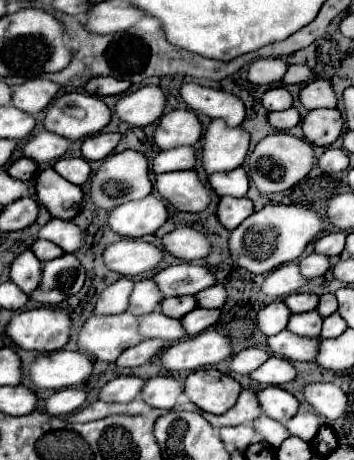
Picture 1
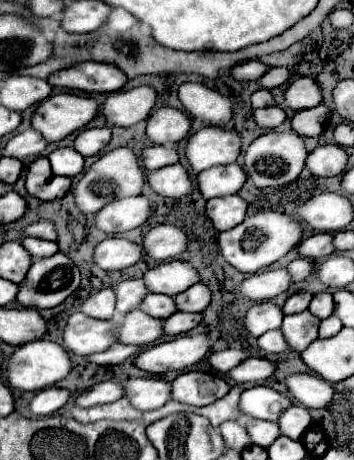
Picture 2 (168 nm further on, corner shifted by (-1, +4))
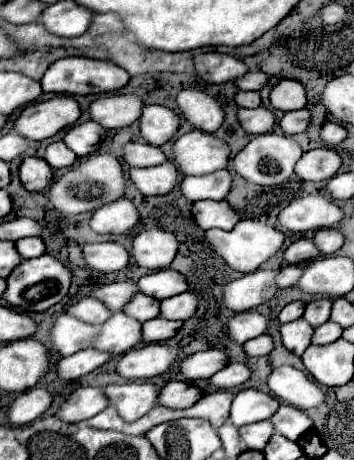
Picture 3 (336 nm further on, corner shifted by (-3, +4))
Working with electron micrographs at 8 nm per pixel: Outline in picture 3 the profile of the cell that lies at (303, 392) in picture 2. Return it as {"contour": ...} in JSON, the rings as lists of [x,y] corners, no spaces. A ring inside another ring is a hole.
{"contour":[[[279,366],[267,376],[267,386],[273,396],[295,408],[307,410],[325,402],[323,390],[293,366]]]}

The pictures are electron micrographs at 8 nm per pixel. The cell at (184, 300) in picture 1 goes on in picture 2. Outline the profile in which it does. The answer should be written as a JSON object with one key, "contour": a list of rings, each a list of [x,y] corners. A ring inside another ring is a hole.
{"contour":[[[147,294],[147,298],[141,302],[141,310],[145,310],[153,318],[167,318],[177,312],[175,298],[165,294]]]}

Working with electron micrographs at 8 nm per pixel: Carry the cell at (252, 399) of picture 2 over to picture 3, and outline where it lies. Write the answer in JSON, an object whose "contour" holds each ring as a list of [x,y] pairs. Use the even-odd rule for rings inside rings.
{"contour":[[[241,390],[231,404],[229,422],[241,428],[245,424],[271,418],[277,408],[279,408],[279,402],[273,396],[257,392],[257,390]]]}

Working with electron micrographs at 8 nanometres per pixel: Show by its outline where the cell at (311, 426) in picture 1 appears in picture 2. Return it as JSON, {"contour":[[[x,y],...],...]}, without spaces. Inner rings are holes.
{"contour":[[[291,406],[281,414],[281,418],[277,422],[279,422],[281,434],[285,434],[293,440],[301,440],[303,434],[307,432],[307,428],[311,426],[311,414],[303,406]]]}

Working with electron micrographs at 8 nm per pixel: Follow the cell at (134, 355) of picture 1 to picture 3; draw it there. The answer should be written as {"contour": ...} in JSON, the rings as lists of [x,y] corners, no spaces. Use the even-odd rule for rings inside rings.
{"contour":[[[93,348],[79,350],[77,354],[59,358],[57,366],[55,366],[55,372],[61,380],[77,380],[77,378],[93,372],[95,368],[103,366],[109,358],[113,358],[113,354],[99,352],[99,350],[93,350]]]}

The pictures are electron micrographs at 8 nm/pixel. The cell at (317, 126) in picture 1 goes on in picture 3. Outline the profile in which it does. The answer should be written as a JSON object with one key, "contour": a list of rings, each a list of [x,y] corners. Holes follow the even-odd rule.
{"contour":[[[295,110],[295,112],[287,112],[283,118],[281,118],[281,122],[279,122],[279,126],[281,126],[281,130],[285,132],[285,134],[299,134],[299,132],[305,132],[307,130],[307,126],[309,126],[309,110]]]}

